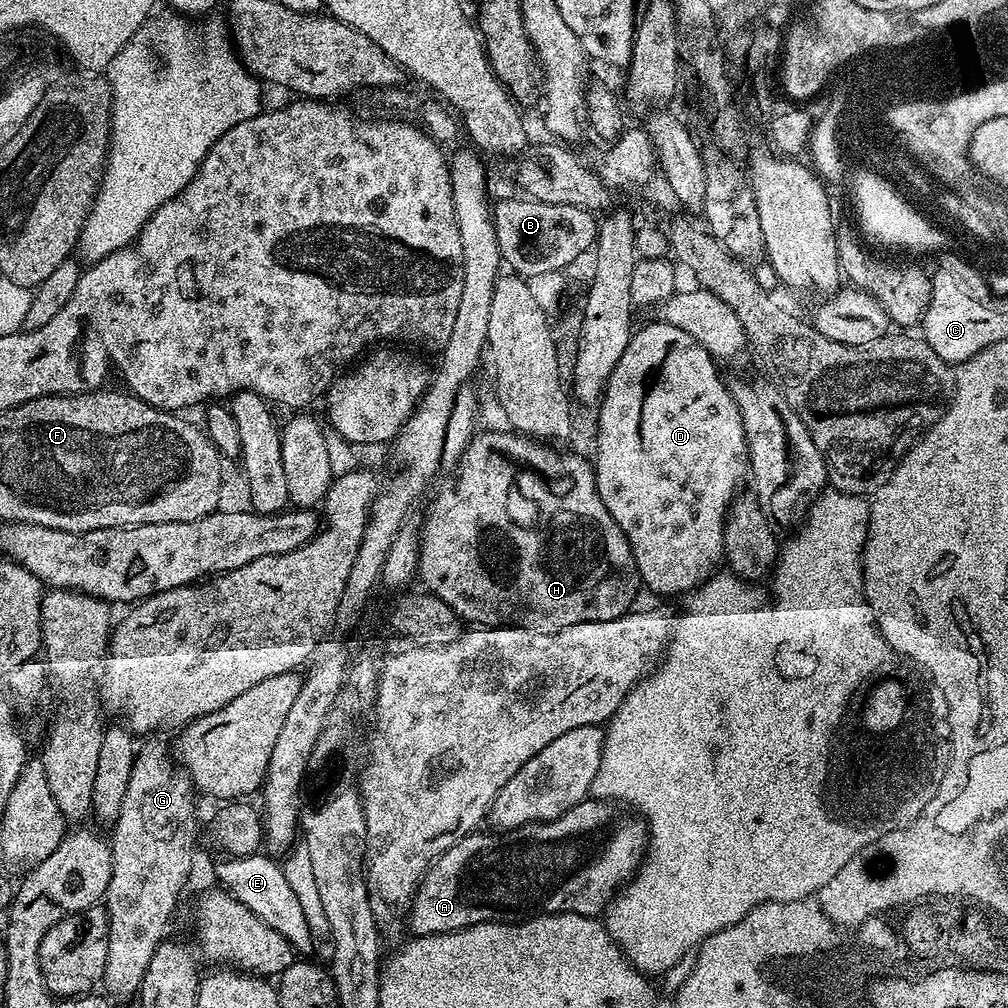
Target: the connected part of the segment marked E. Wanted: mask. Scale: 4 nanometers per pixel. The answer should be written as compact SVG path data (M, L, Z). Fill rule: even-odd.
M257 852L244 857L225 857L216 868L222 882L221 887L242 902L250 911L272 930L277 930L298 954L308 954L316 939L304 915L299 899L296 897L284 874L283 867L272 859Z

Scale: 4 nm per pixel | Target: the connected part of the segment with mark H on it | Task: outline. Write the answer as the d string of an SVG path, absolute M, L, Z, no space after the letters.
M507 430L508 432L484 432L472 437L470 446L462 454L462 458L455 465L456 477L453 480L448 480L436 492L436 497L432 500L432 505L428 508L428 517L424 520L424 528L419 529L420 533L420 562L418 565L419 579L424 579L423 587L432 595L442 598L442 602L446 602L446 606L450 606L456 611L456 615L461 621L467 622L472 626L507 626L510 628L525 628L526 630L534 630L538 634L554 634L558 630L566 630L566 626L578 626L584 622L610 622L614 618L624 615L633 607L632 604L636 600L636 591L641 591L640 575L636 569L634 562L634 554L630 550L630 542L626 538L626 534L622 534L622 530L618 526L618 522L614 522L614 518L610 514L610 510L606 510L606 506L602 502L602 498L598 494L598 486L596 485L596 473L593 465L588 464L576 452L559 452L559 447L553 446L548 442L533 440L530 436L522 436L515 430Z

